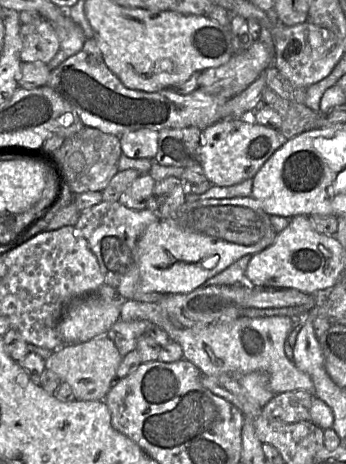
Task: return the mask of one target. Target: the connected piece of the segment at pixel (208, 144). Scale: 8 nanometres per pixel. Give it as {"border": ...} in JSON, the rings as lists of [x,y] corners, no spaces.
{"border":[[[223,119],[201,133],[200,165],[207,181],[226,187],[253,178],[287,139],[278,131],[248,119]]]}

